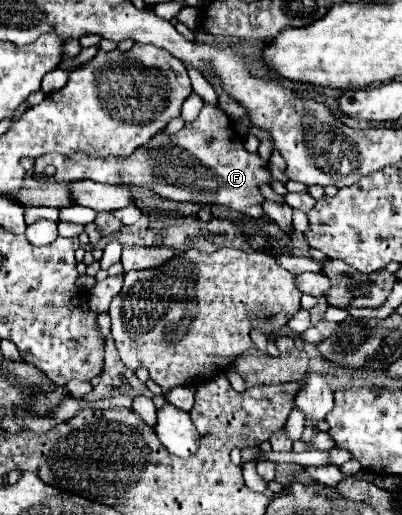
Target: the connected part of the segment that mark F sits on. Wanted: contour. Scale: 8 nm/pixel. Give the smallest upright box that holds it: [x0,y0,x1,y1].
[34,105,272,219]

